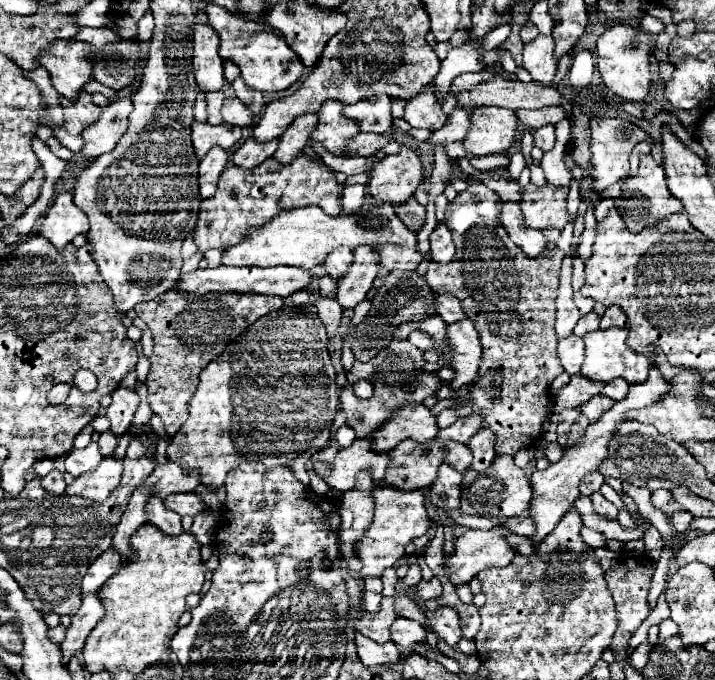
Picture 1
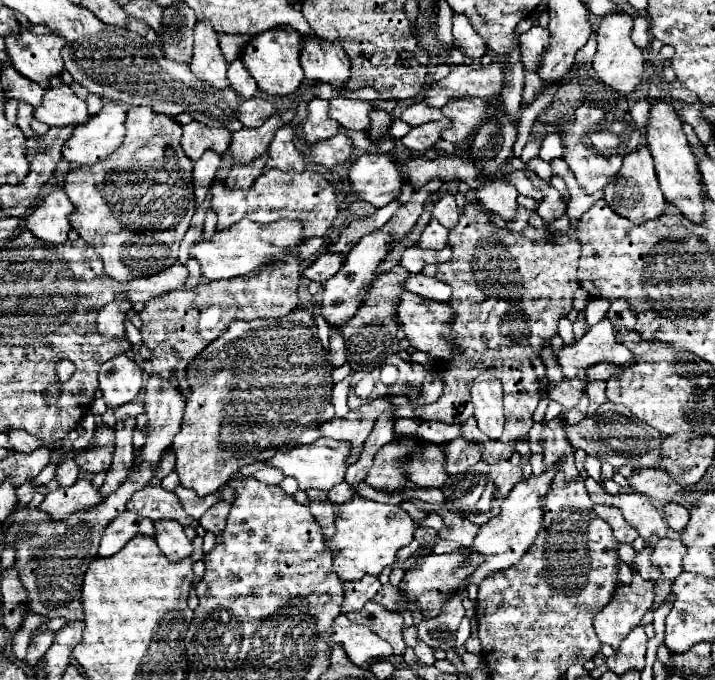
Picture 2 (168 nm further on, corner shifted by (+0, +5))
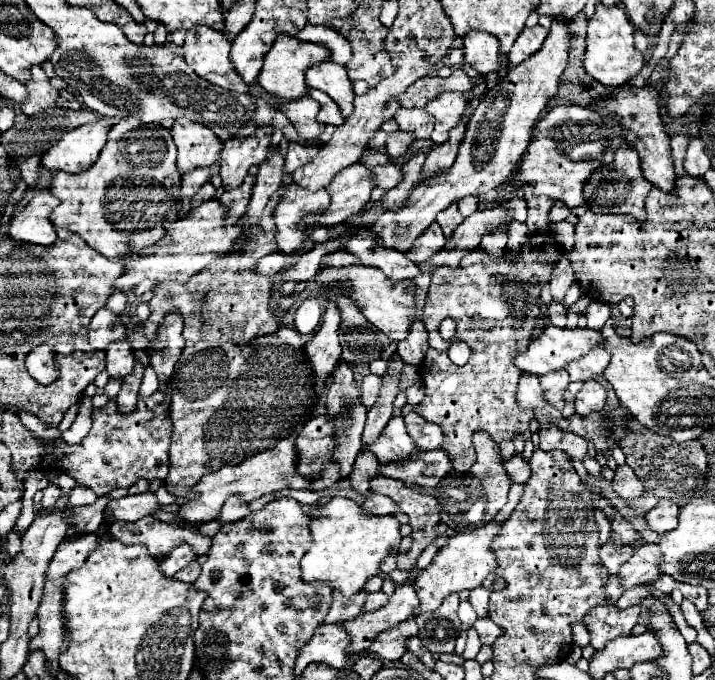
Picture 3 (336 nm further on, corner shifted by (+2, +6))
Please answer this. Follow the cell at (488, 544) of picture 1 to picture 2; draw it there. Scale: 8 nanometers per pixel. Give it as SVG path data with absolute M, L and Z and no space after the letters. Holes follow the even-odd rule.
M456 548L454 552L448 554L428 554L404 574L404 580L400 584L400 590L406 592L408 608L412 610L412 600L416 598L424 616L434 618L436 614L440 614L444 602L458 590L458 586L468 580L476 566L480 566L480 562L484 562L484 554L476 554L476 550L472 548Z

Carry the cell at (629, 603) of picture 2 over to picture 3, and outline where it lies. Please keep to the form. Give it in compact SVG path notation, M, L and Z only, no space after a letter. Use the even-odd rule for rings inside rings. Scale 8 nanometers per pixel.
M614 605L594 607L584 621L590 633L590 645L594 649L602 649L614 637L630 635L632 627L638 623L638 615L640 615L640 605L634 605L624 611L620 611Z

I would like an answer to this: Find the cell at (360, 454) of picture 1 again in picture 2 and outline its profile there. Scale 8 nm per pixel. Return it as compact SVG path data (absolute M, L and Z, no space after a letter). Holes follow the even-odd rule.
M318 438L312 444L298 444L286 454L278 452L274 458L268 460L268 464L280 468L284 472L284 476L294 476L302 490L308 490L308 488L330 490L336 484L344 482L344 474L348 468L346 460L350 456L350 450L352 450L352 446L348 446L348 442L338 442L332 438Z

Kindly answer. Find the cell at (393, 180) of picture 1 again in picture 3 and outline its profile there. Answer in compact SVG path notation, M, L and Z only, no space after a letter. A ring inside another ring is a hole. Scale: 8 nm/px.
M354 163L342 169L342 173L336 173L326 189L330 189L330 209L314 217L304 217L298 225L334 227L344 223L346 217L358 213L366 205L374 189L374 177L364 165Z

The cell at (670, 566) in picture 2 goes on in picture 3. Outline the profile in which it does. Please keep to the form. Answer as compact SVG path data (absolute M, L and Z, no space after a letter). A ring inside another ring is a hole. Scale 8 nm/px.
M655 543L642 545L618 571L618 579L624 591L650 583L658 579L662 573L658 569L660 563L660 549Z

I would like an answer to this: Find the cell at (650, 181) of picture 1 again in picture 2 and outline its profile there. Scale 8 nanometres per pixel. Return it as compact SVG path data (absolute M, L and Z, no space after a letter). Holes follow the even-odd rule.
M636 150L624 156L624 164L622 170L618 172L616 182L612 180L606 188L604 188L604 200L606 204L618 212L620 216L632 220L634 224L642 224L648 220L658 218L664 208L666 208L666 198L656 182L656 170L654 170L654 162L652 162L652 154L650 150Z

